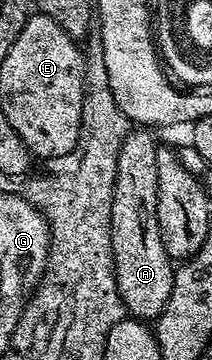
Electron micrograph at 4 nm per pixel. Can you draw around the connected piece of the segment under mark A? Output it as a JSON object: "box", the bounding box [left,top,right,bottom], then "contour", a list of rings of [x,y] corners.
{"box":[112,127,176,319],"contour":[[[134,127],[130,134],[122,140],[120,159],[116,163],[116,183],[112,195],[112,255],[114,256],[115,283],[118,284],[119,297],[125,305],[129,316],[139,319],[156,319],[164,311],[168,303],[168,295],[172,295],[172,279],[176,268],[175,262],[168,255],[162,242],[162,232],[158,222],[156,203],[158,202],[158,158],[159,146],[154,145],[154,137],[149,128]]]}

